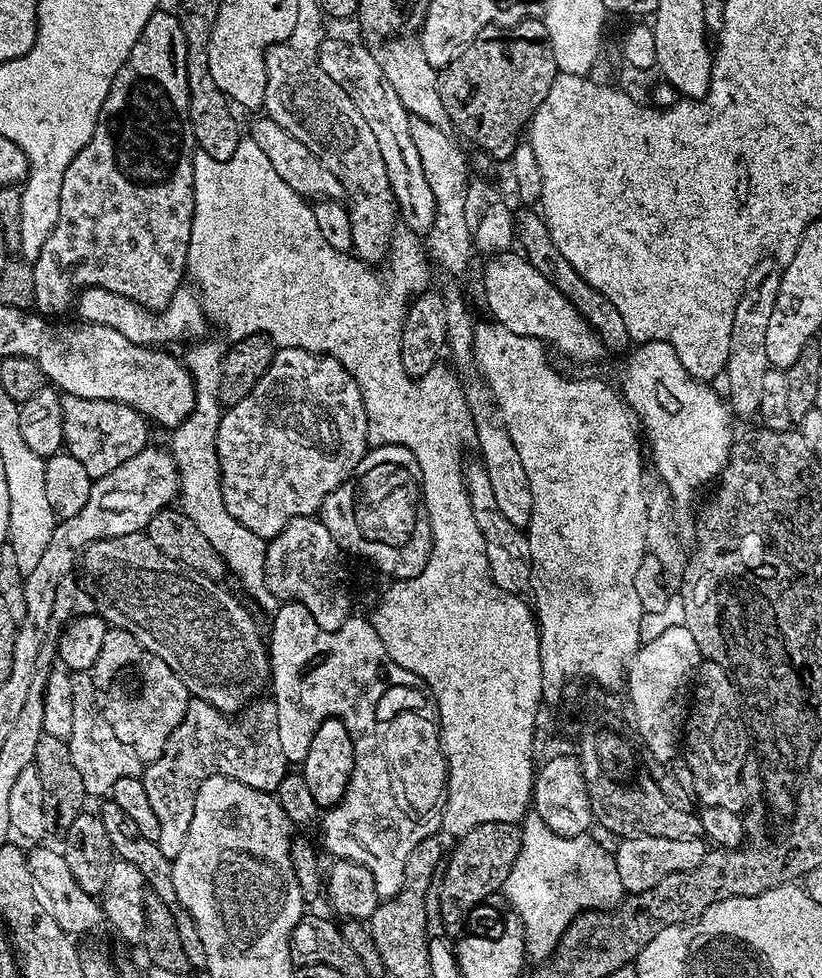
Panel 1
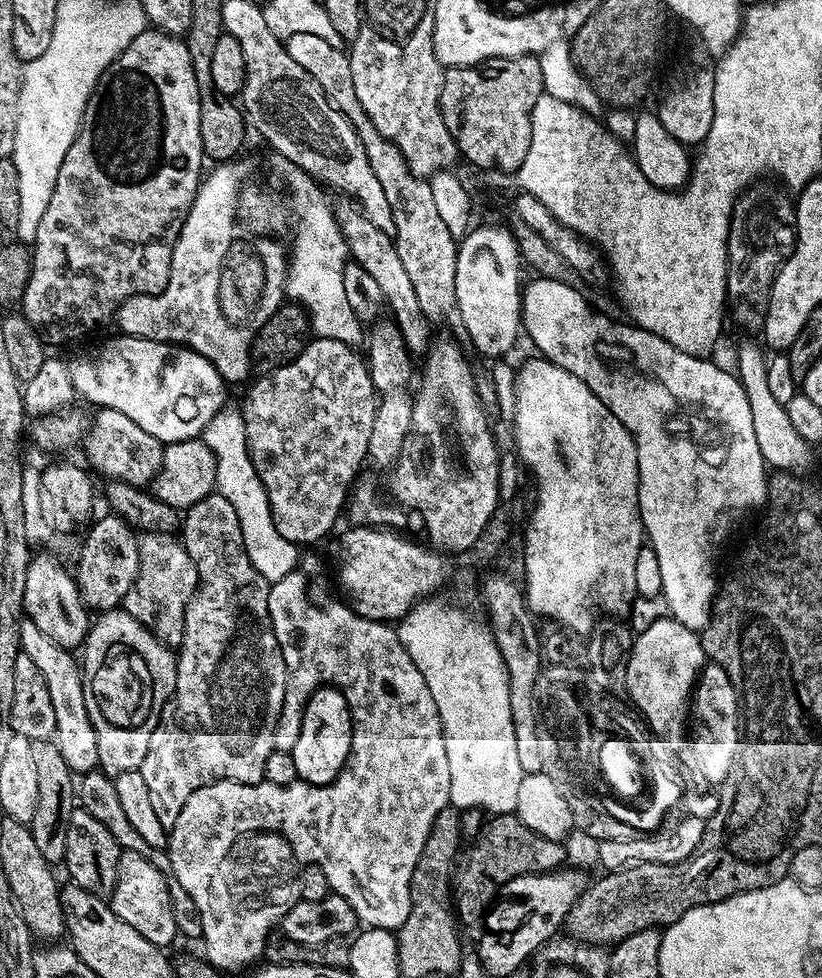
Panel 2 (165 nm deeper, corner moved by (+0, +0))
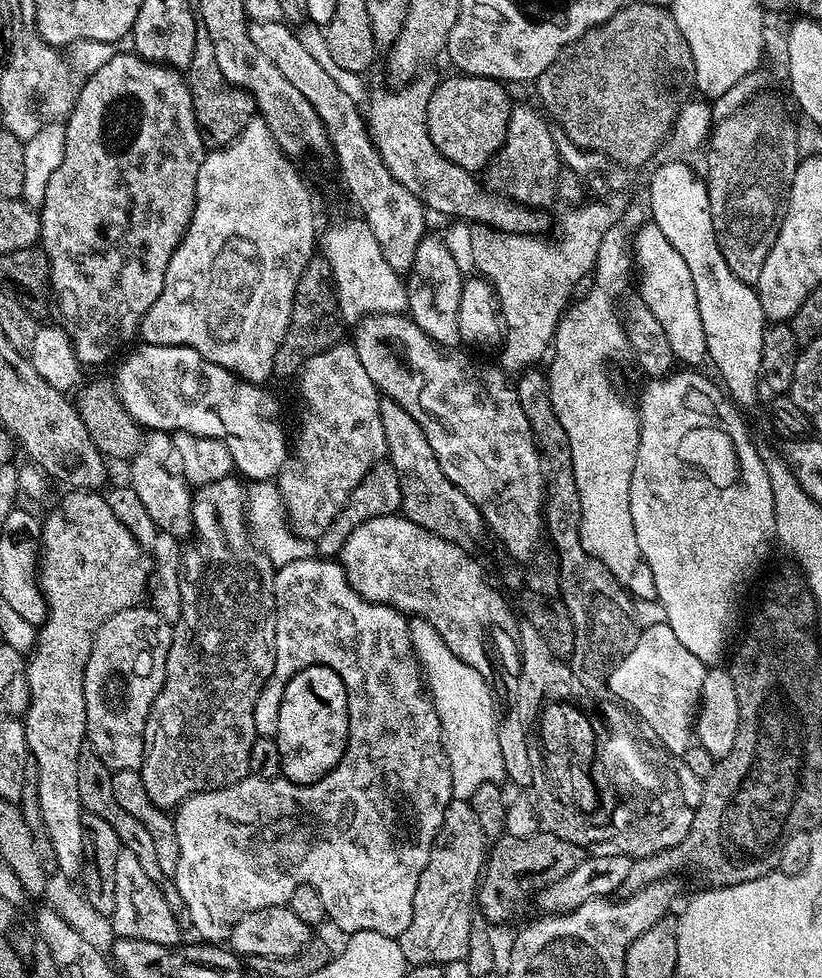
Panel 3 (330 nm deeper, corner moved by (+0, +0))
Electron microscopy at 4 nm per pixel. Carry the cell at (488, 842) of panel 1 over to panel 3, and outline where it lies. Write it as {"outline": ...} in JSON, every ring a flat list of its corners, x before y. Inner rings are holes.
{"outline":[[547,830,537,831,534,836,501,836,491,845,486,857,478,885,479,911,483,912,491,925,511,921,516,907,524,900,524,891,531,884,543,886,558,882,558,878,566,878,566,874,570,874,570,870,574,870,585,855,581,845,566,842,566,838,558,838]]}

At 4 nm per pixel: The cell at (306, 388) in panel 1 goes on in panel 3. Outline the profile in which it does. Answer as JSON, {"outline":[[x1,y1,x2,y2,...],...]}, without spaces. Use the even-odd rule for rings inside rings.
{"outline":[[352,342,338,343,310,358,295,384,296,396,300,399,300,425,296,428,296,436,294,432,291,437,290,455,280,471,278,487,288,511,289,524,303,540,314,542,326,534,326,526,330,526,342,506,346,506,354,486,358,486,368,471,388,455,386,430,382,428,380,417,382,396,374,382,370,382,370,374,366,374,362,361,358,359,356,345]]}

